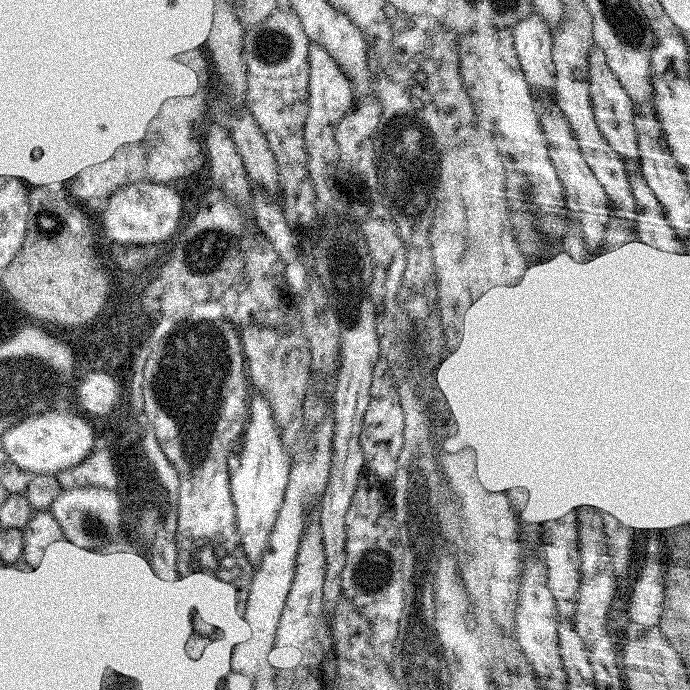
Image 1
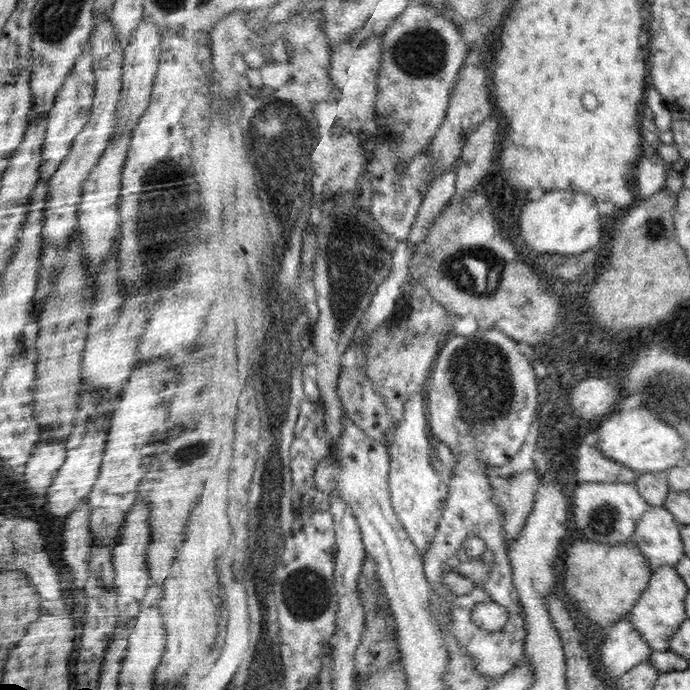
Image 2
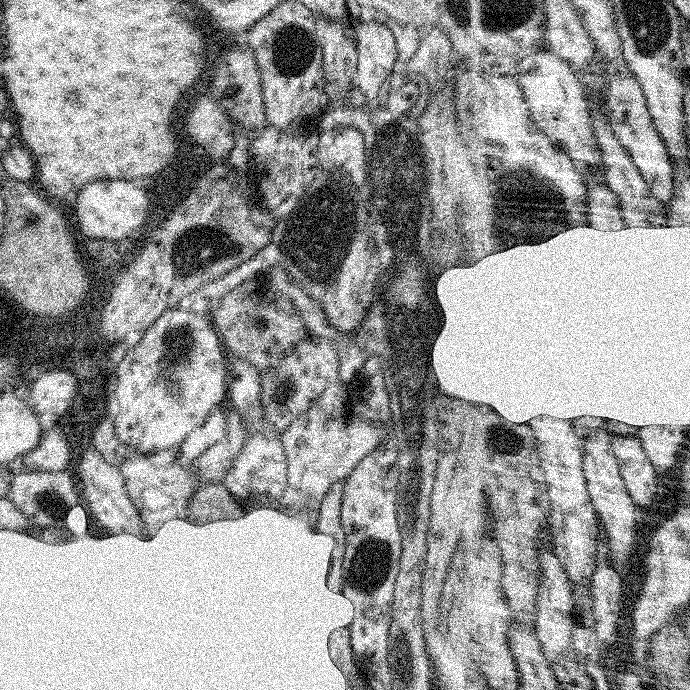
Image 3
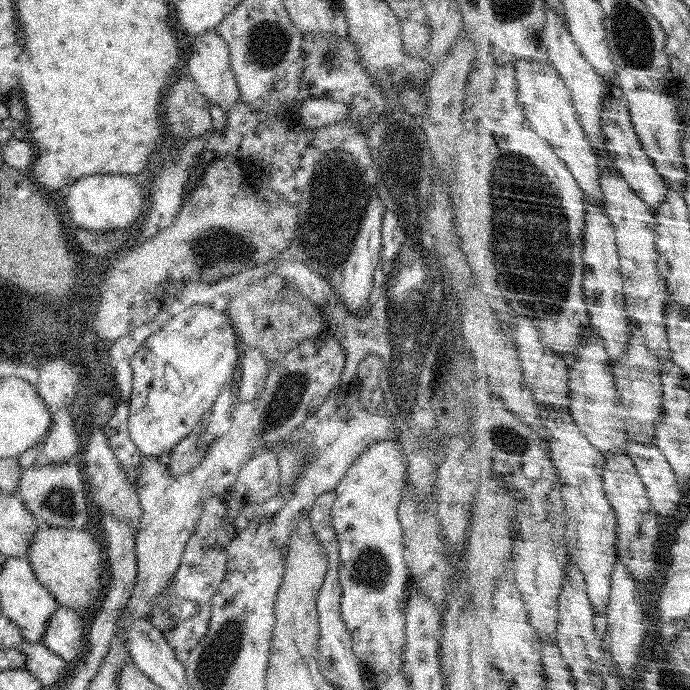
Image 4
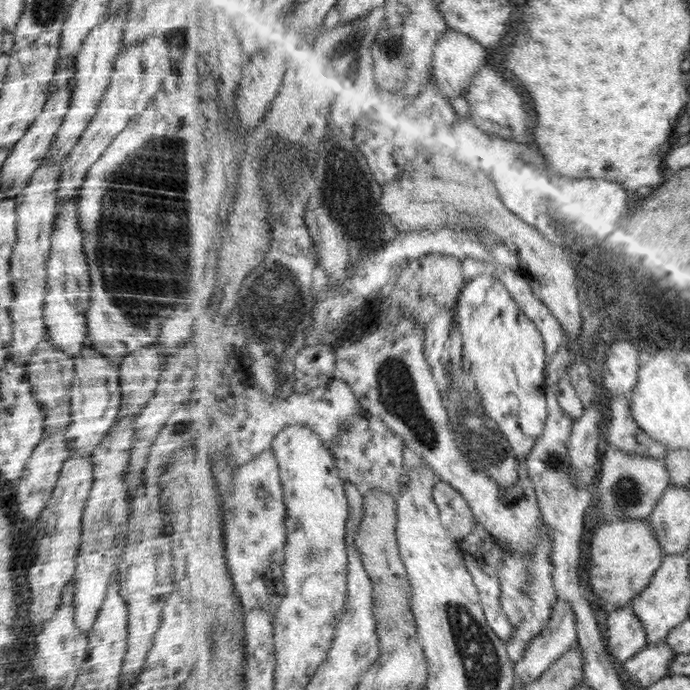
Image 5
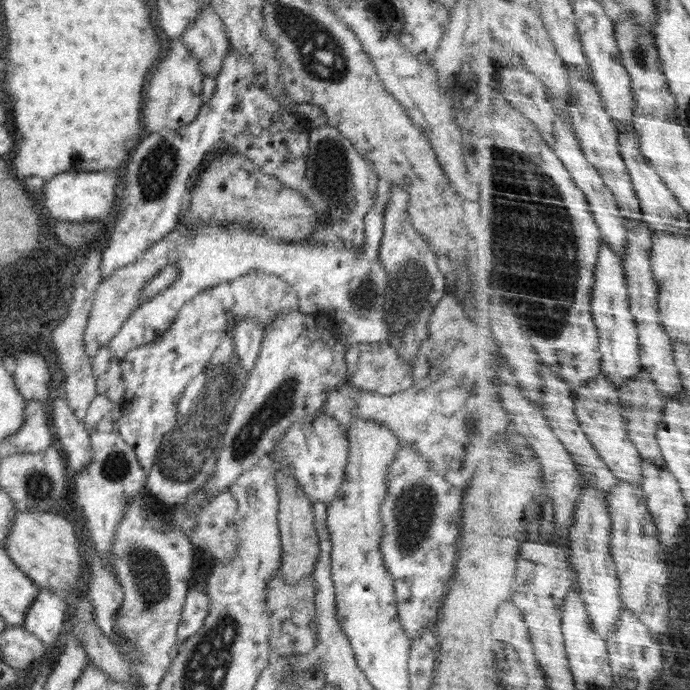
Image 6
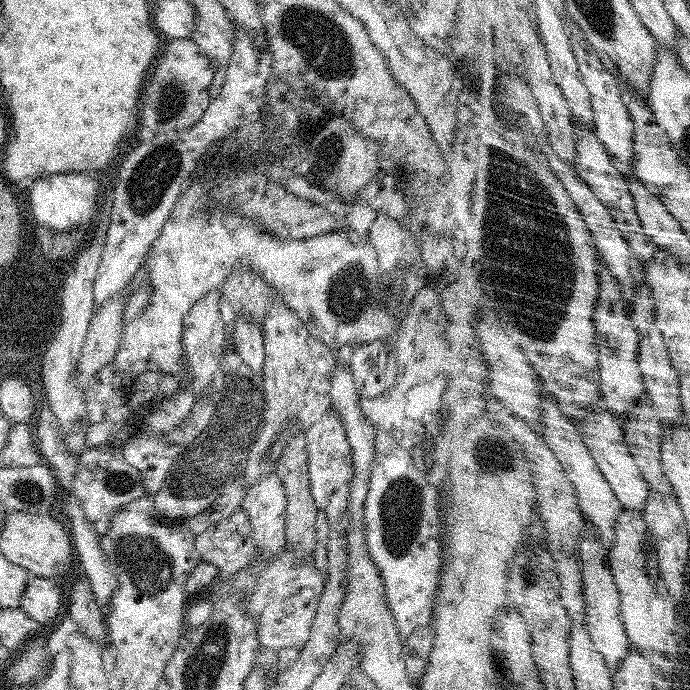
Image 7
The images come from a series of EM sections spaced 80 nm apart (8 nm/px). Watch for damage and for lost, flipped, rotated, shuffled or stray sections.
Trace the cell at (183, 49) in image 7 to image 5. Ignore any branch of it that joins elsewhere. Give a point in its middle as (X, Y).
(499, 113)

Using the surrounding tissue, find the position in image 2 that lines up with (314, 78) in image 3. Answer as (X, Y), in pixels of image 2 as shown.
(390, 81)

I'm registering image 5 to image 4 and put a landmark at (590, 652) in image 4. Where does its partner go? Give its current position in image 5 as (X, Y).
(96, 661)

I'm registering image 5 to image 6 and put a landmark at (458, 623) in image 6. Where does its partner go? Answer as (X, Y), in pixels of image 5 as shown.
(225, 622)

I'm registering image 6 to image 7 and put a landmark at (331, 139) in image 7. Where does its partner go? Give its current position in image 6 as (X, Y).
(328, 140)

